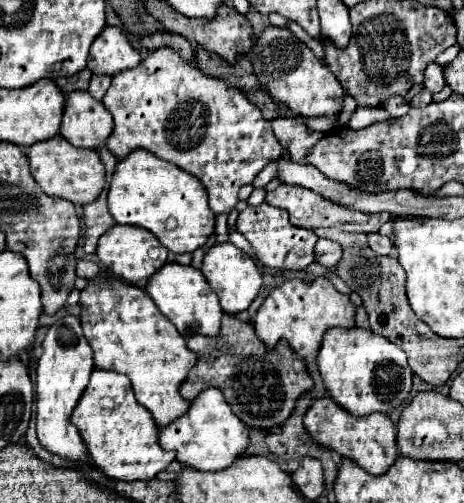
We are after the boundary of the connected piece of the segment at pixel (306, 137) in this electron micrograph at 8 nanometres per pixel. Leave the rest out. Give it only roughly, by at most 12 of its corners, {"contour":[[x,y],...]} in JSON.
{"contour":[[289,117],[271,122],[291,159],[303,163],[323,137]]}

